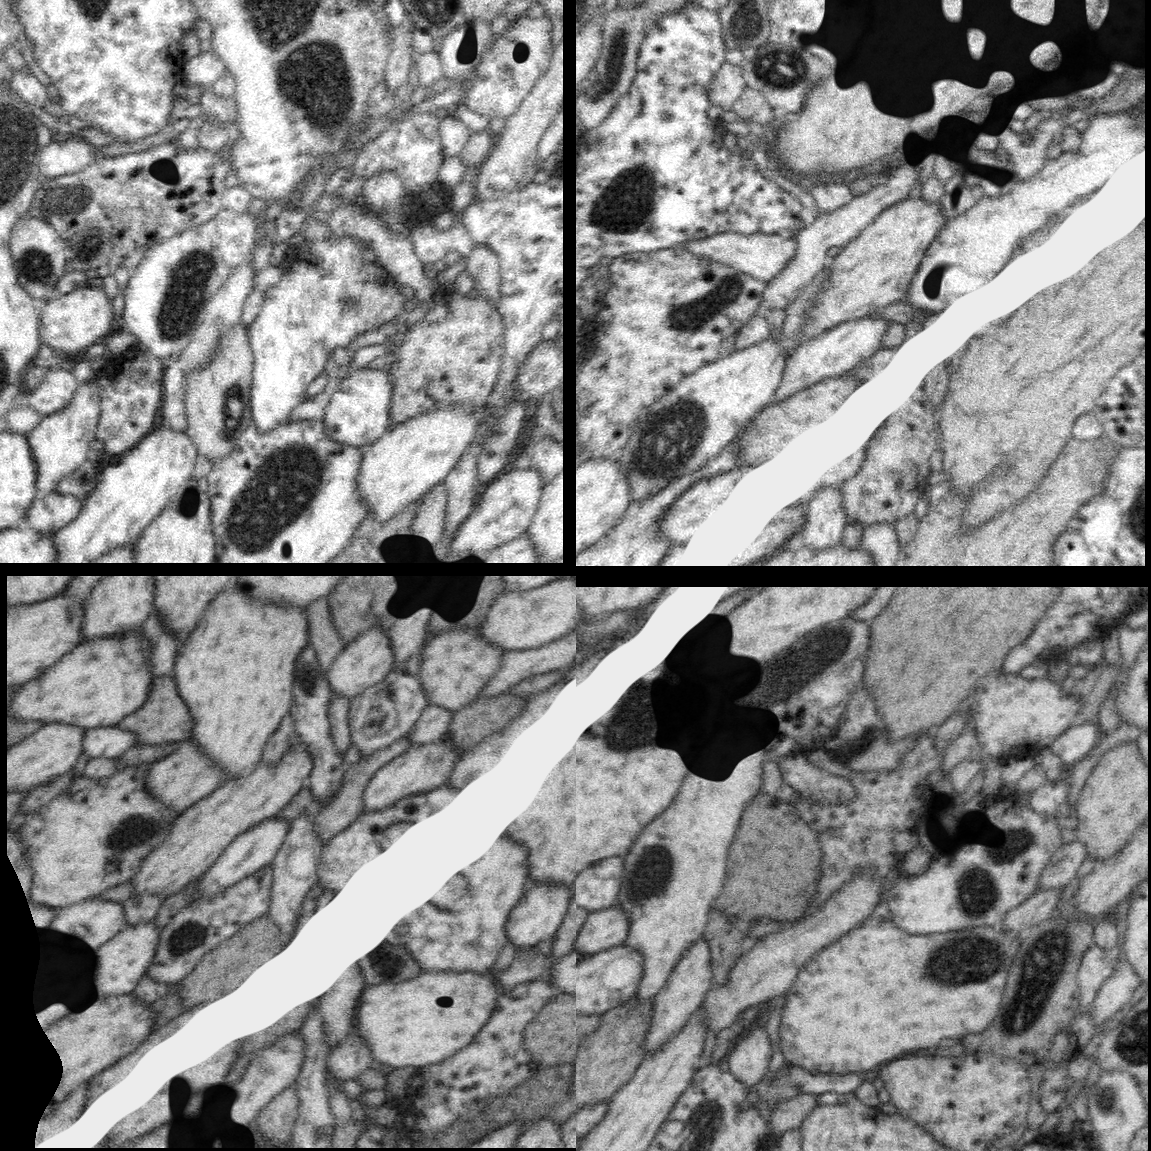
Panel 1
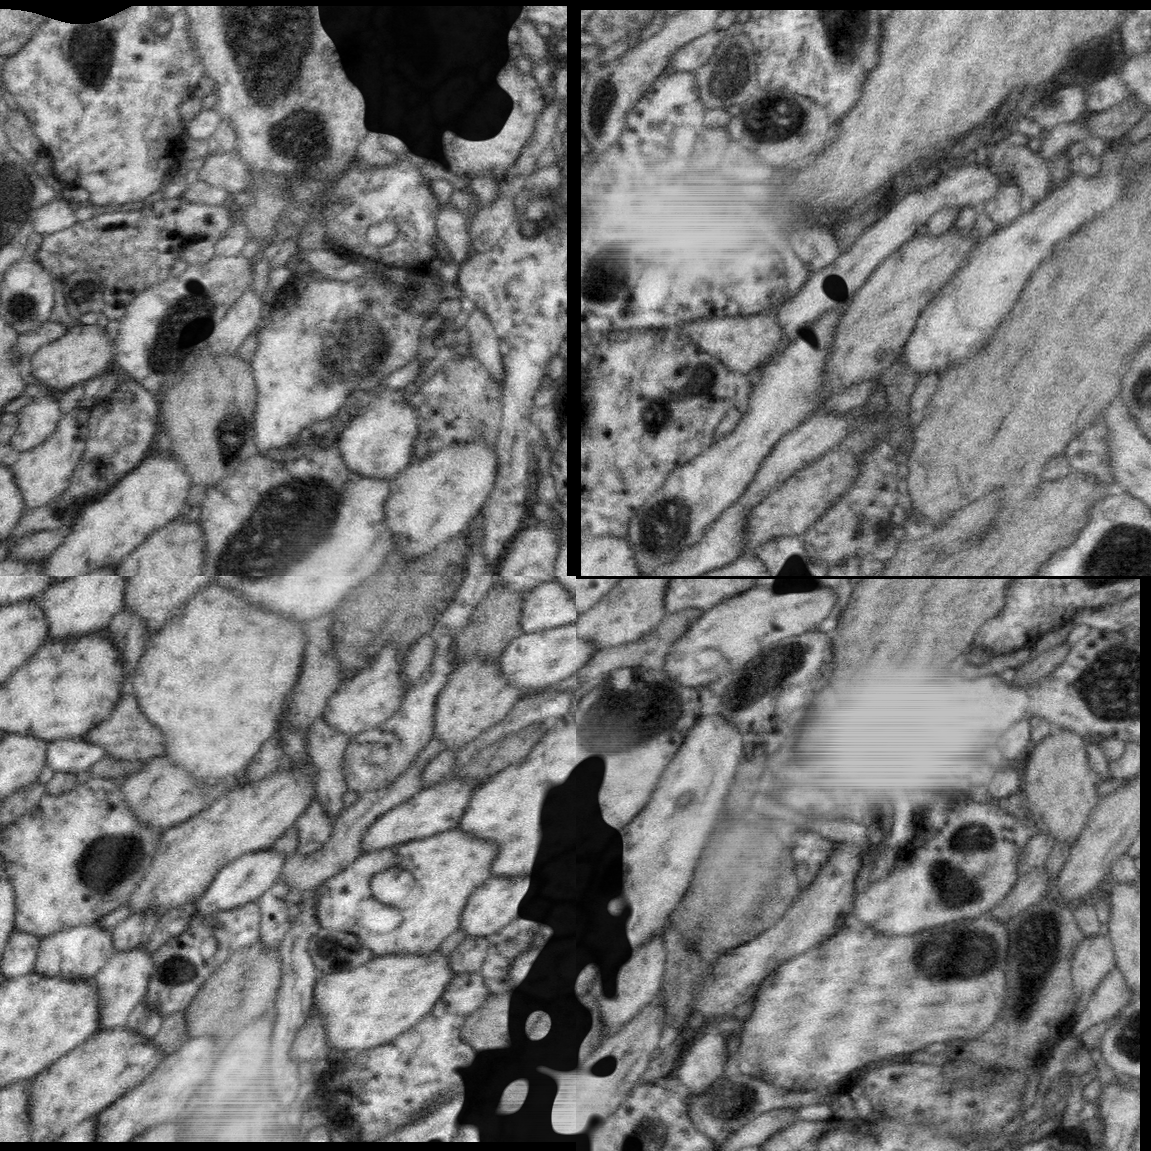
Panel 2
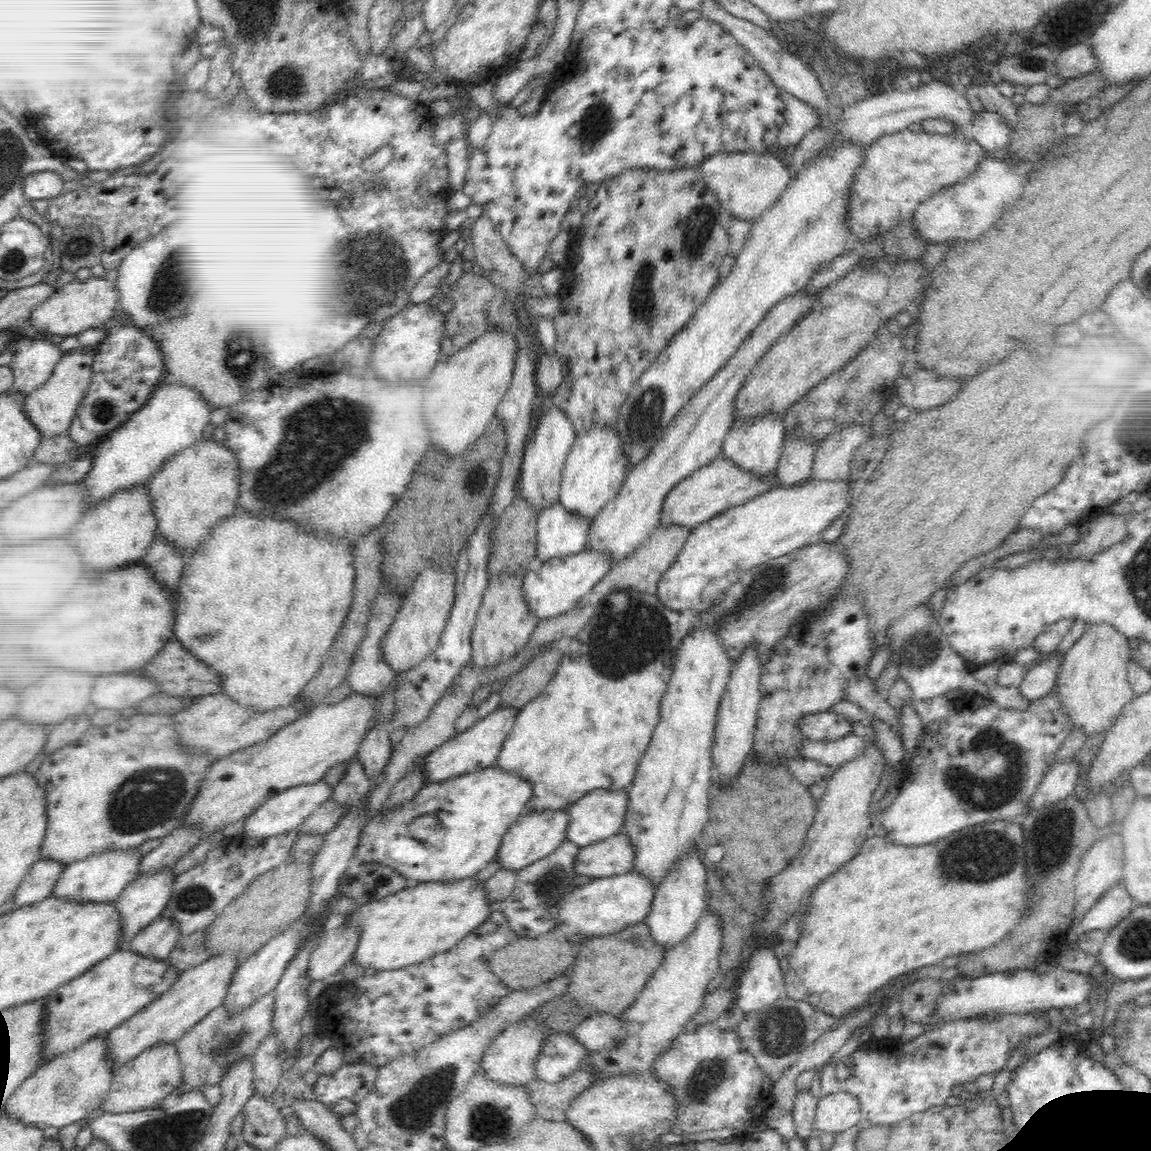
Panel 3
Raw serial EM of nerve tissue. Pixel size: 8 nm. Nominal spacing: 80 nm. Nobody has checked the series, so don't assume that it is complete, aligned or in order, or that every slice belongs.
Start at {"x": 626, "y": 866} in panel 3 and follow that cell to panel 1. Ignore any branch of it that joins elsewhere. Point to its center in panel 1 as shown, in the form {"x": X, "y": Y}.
{"x": 609, "y": 927}

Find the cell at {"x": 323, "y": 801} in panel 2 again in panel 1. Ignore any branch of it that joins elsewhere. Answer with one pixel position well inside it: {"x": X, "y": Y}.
{"x": 338, "y": 718}

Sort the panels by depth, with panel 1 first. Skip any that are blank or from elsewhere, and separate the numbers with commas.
1, 2, 3

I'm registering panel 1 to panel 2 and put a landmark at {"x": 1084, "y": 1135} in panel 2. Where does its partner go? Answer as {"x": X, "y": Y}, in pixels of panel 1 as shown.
{"x": 1078, "y": 1140}

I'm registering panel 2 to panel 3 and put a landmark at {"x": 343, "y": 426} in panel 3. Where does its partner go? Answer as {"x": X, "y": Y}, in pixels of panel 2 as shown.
{"x": 315, "y": 506}

